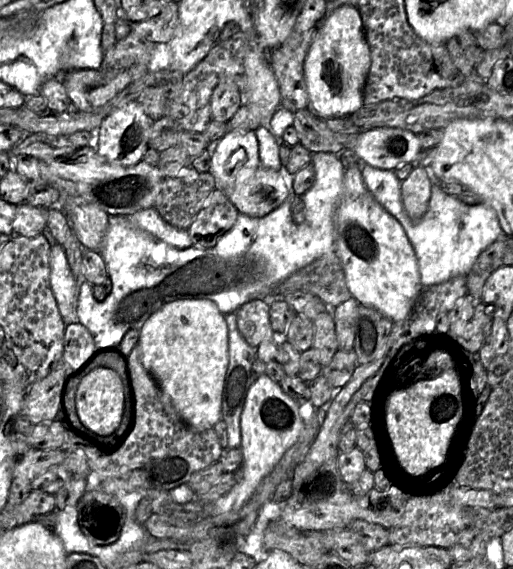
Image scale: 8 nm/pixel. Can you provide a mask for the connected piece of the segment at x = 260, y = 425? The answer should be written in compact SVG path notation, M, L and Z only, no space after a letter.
M266 374L251 385L241 414L241 450L243 463L238 473L237 484L224 496L209 504L209 514L238 513L282 459L286 451L299 439L304 424L315 416L316 408L309 402L296 403Z

